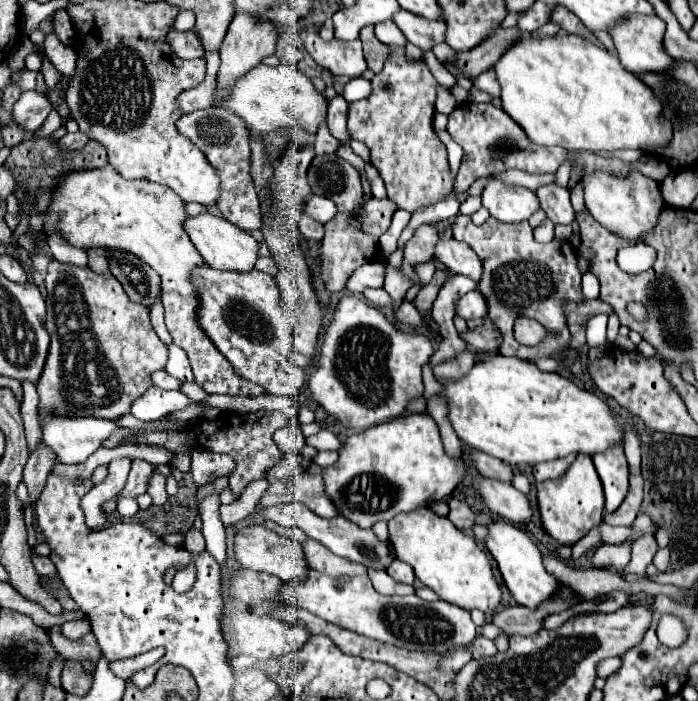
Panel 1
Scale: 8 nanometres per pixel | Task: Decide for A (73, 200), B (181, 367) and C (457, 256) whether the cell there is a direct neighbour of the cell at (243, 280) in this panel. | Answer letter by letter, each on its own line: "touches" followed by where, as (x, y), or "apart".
A: touches (211, 339)
B: apart
C: apart

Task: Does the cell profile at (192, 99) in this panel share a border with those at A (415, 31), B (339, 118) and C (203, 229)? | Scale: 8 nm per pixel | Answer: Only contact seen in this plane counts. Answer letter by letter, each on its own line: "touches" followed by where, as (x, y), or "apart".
A: apart
B: apart
C: apart

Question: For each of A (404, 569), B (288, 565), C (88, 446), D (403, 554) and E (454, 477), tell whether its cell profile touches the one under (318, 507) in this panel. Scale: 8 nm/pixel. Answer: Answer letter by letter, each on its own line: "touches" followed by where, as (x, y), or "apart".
A: apart
B: apart
C: apart
D: apart
E: touches (328, 496)

